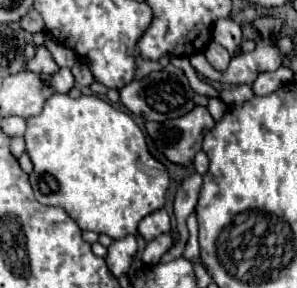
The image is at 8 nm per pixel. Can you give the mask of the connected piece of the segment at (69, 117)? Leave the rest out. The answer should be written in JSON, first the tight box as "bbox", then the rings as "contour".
{"bbox":[26,93,170,239],"contour":[[[54,93],[46,103],[44,111],[26,121],[26,151],[34,163],[30,175],[30,185],[34,195],[44,205],[62,207],[78,223],[82,231],[104,233],[112,239],[124,239],[124,235],[136,235],[138,223],[164,207],[166,191],[170,185],[168,169],[152,157],[146,145],[142,129],[132,121],[124,111],[118,111],[110,103],[102,101],[96,95],[70,97]]]}

